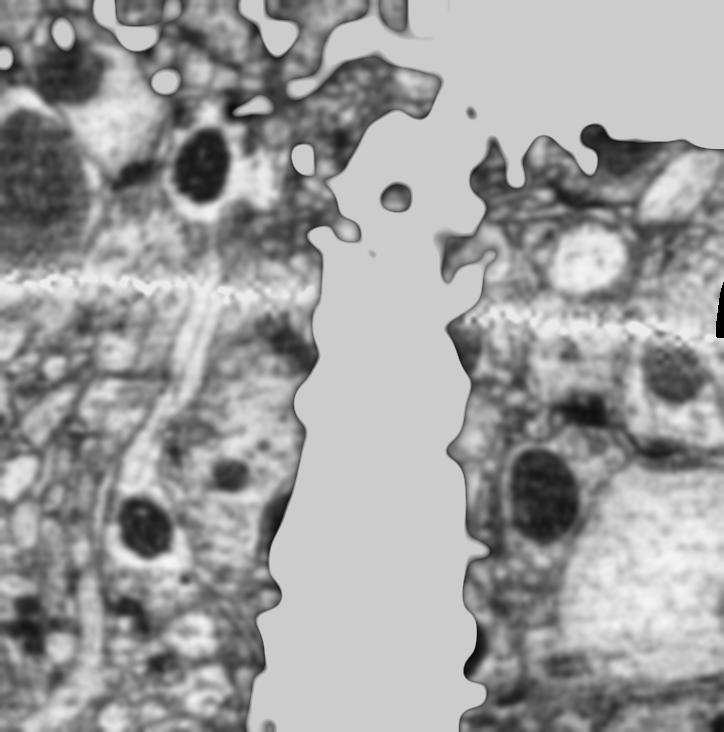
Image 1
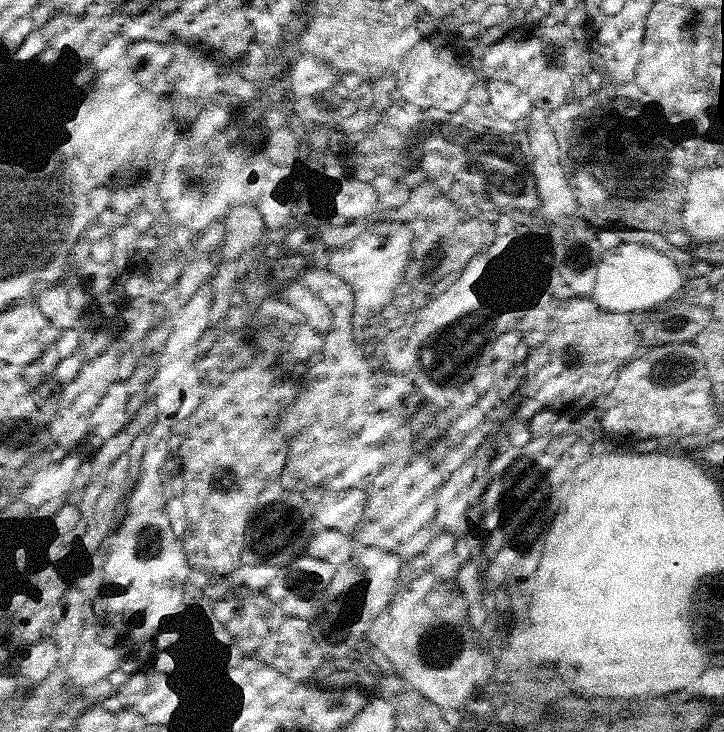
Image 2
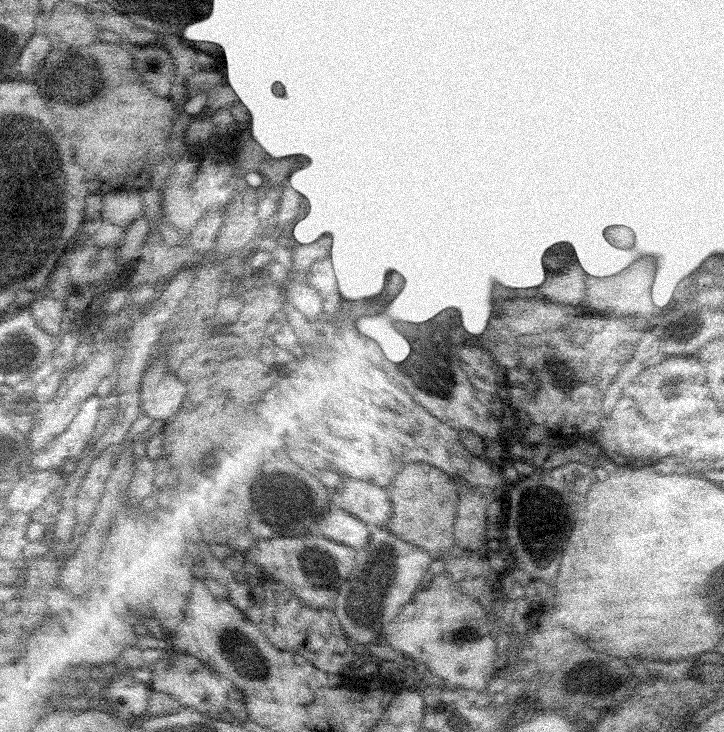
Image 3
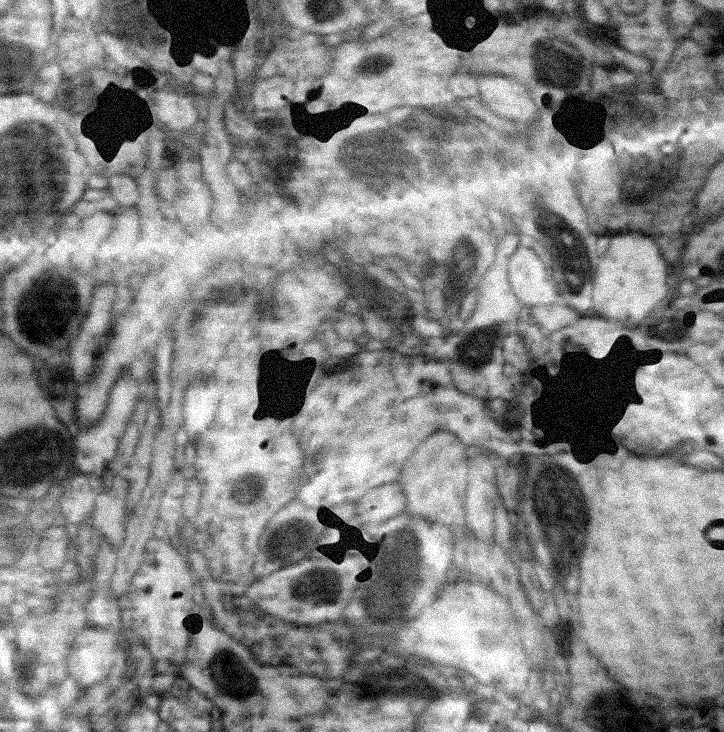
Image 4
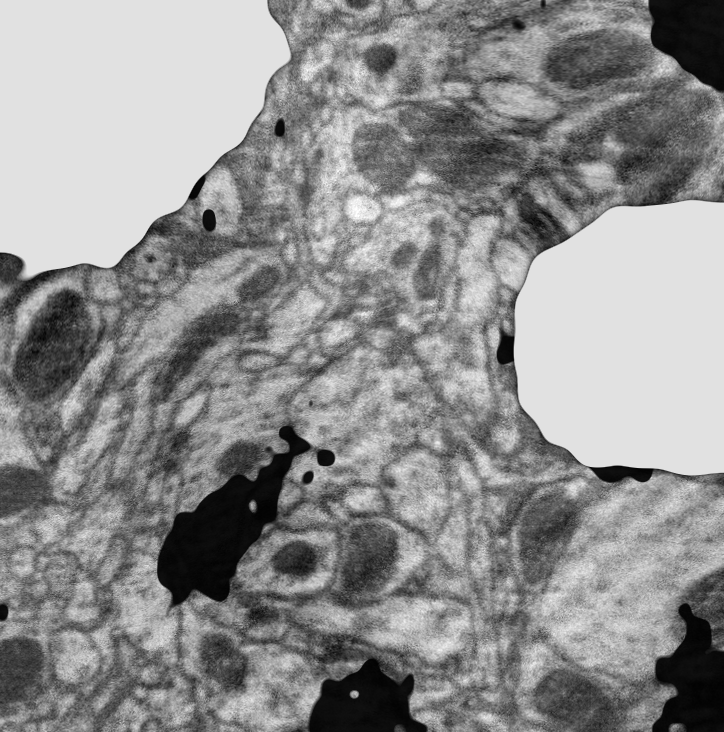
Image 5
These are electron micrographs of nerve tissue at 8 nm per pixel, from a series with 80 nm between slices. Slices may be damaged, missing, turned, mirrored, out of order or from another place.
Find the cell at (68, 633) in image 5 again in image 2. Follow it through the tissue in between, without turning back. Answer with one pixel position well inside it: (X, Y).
(36, 662)

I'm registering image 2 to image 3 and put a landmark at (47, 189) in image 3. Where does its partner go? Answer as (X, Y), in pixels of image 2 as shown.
(51, 186)

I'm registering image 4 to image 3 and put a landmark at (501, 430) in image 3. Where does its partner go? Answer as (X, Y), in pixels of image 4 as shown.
(518, 398)

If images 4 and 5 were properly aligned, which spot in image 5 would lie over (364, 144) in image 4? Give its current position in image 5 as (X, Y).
(374, 135)

